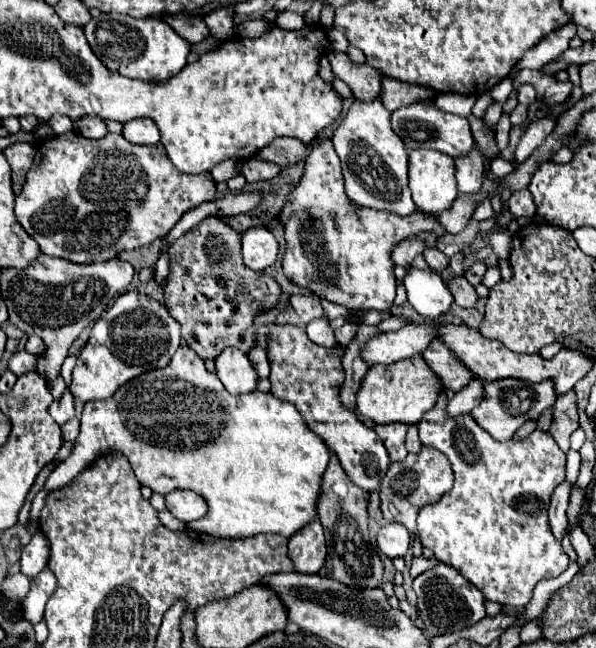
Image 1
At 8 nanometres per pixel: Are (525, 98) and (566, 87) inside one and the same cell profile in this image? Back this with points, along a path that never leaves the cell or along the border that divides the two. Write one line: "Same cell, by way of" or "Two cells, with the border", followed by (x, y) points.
Two cells, with the border (516, 89), (518, 89), (521, 85), (525, 83), (530, 83), (534, 86), (534, 88), (536, 88), (538, 99)

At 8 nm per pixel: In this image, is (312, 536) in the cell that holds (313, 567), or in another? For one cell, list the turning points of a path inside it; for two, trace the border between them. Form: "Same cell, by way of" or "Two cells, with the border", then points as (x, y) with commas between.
Same cell, by way of (304, 562)

